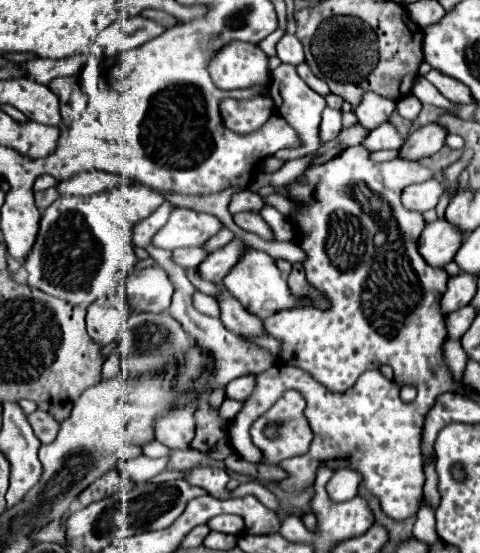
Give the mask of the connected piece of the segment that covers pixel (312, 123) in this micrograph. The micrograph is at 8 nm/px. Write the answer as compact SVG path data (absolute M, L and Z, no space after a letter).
M280 64L276 70L272 70L272 84L270 84L270 96L276 104L276 110L280 116L284 116L292 128L296 128L298 136L302 138L302 146L296 150L280 150L276 152L278 160L294 160L294 158L304 158L304 156L314 156L320 148L322 148L322 140L320 140L320 120L322 120L322 110L326 108L326 100L316 94L314 90L310 90L310 86L298 76L296 68L290 64Z

